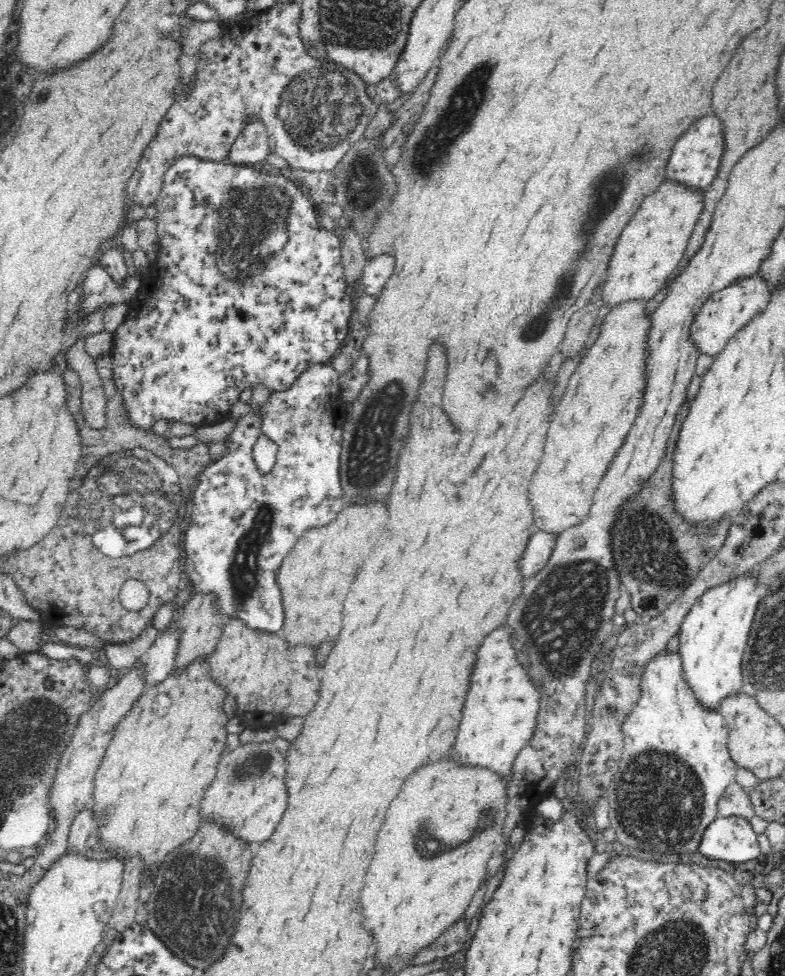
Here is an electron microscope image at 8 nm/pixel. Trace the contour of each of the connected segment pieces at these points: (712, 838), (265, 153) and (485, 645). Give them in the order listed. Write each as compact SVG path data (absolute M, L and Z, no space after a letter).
M719 816L713 820L705 830L699 850L710 859L733 864L763 859L758 835L742 816Z
M250 123L228 148L226 161L235 165L260 166L266 164L270 153L266 127L260 123Z
M498 628L490 632L476 650L476 664L470 674L470 688L462 708L462 722L456 734L456 742L450 750L450 758L460 766L478 766L502 775L510 769L510 764L526 738L530 736L538 712L538 692L534 690L526 672L514 656L508 632Z

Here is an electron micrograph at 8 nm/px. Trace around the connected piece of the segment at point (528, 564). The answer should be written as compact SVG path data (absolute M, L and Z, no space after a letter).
M544 532L532 534L524 552L522 552L522 558L518 562L520 574L531 577L538 572L549 559L556 541L557 539L554 536L546 536Z

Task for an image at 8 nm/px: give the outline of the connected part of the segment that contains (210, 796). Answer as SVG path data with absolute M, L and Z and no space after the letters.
M242 741L230 754L222 754L214 782L200 800L200 818L208 824L218 824L234 838L254 844L266 840L274 832L274 824L282 818L286 808L284 787L284 758L272 742L251 743Z

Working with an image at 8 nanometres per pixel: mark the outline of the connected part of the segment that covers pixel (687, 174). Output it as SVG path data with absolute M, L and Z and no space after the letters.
M704 116L692 124L692 128L678 138L666 166L666 182L680 186L683 190L702 192L714 180L722 157L722 129L716 116Z

